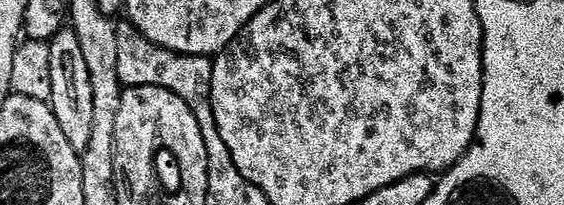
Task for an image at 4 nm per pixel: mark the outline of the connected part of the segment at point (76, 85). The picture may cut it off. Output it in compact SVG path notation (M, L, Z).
M64 27L49 44L52 71L52 95L49 104L55 112L57 123L61 123L61 131L65 131L65 139L69 139L69 147L82 155L89 147L89 139L93 135L93 83L89 83L89 66L85 63L81 43L77 43L77 35L70 27Z

